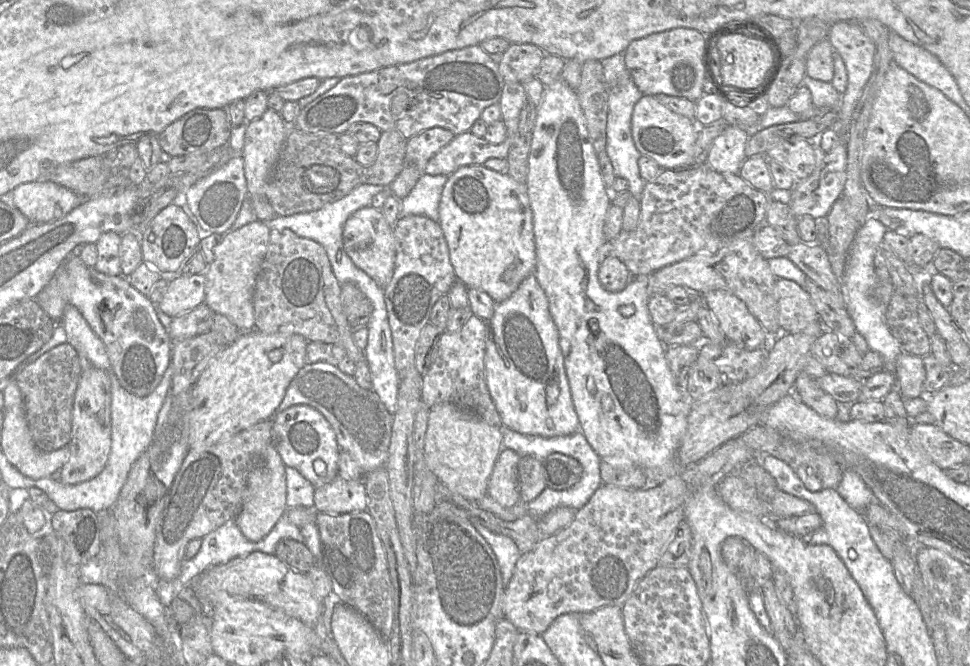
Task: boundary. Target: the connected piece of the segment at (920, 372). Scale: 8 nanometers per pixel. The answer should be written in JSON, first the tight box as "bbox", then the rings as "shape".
{"bbox":[894,353,925,398],"shape":[[[901,353],[895,361],[894,375],[898,391],[903,398],[918,398],[922,396],[925,381],[923,357]]]}

